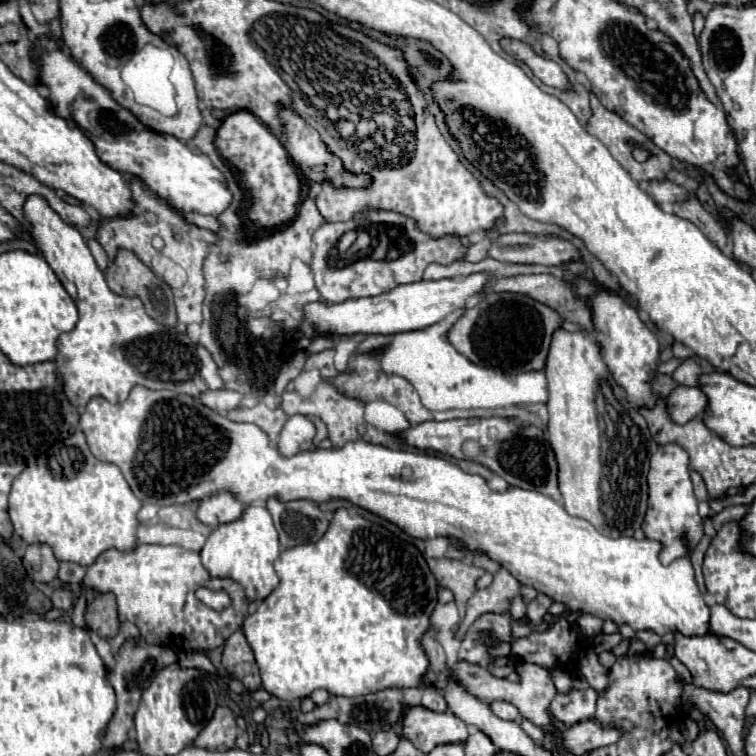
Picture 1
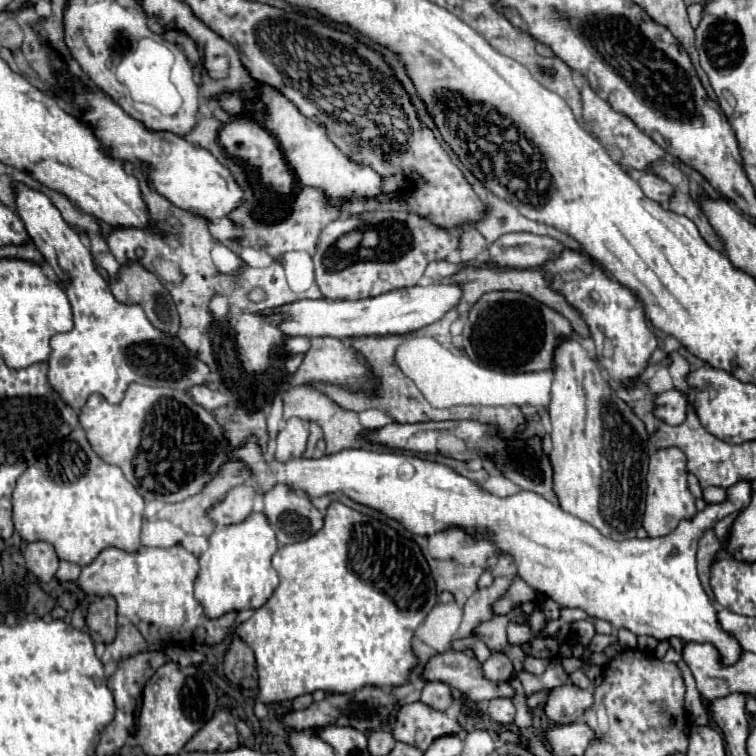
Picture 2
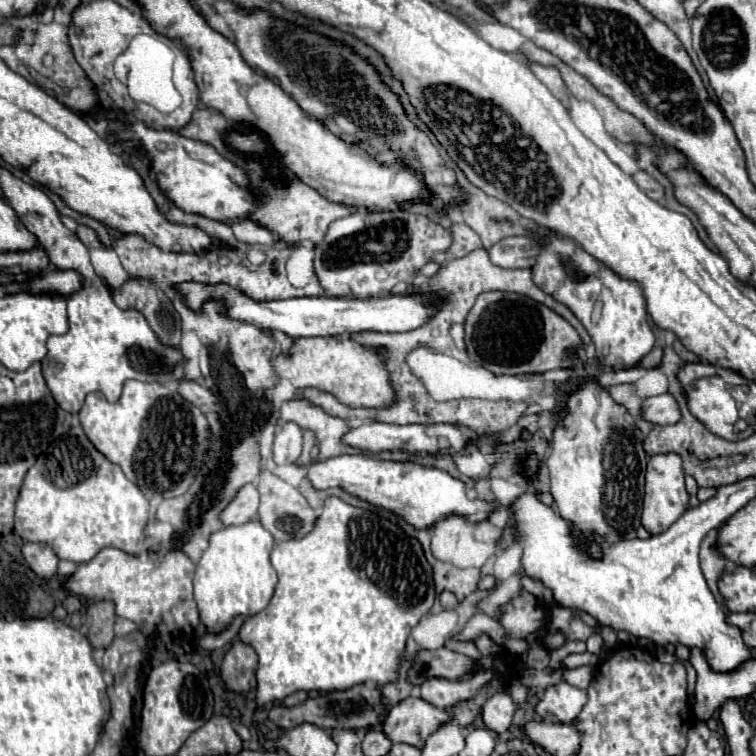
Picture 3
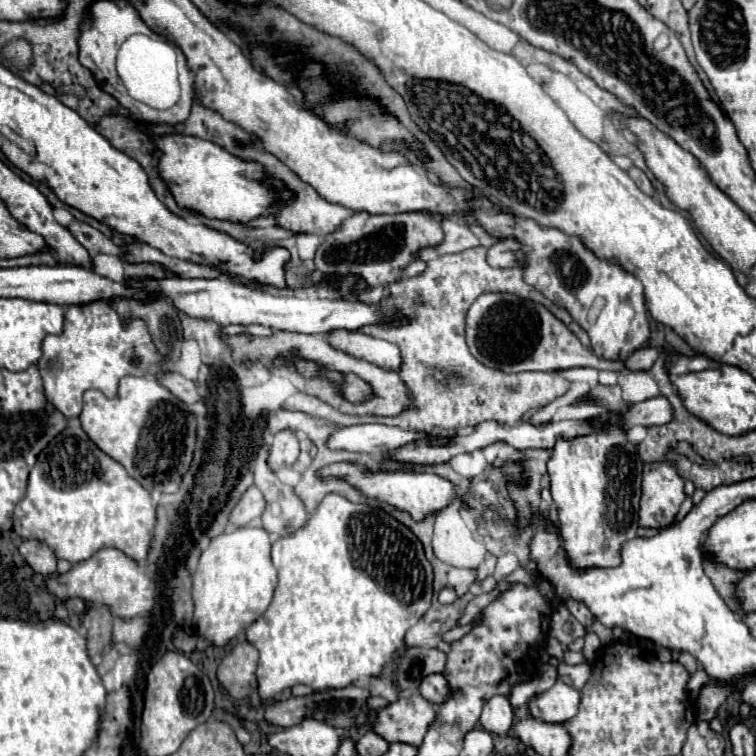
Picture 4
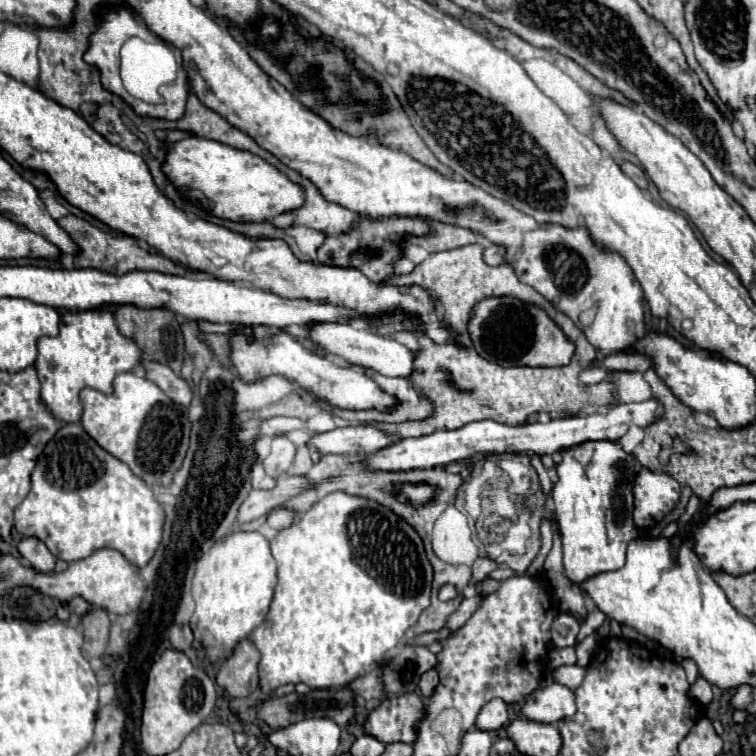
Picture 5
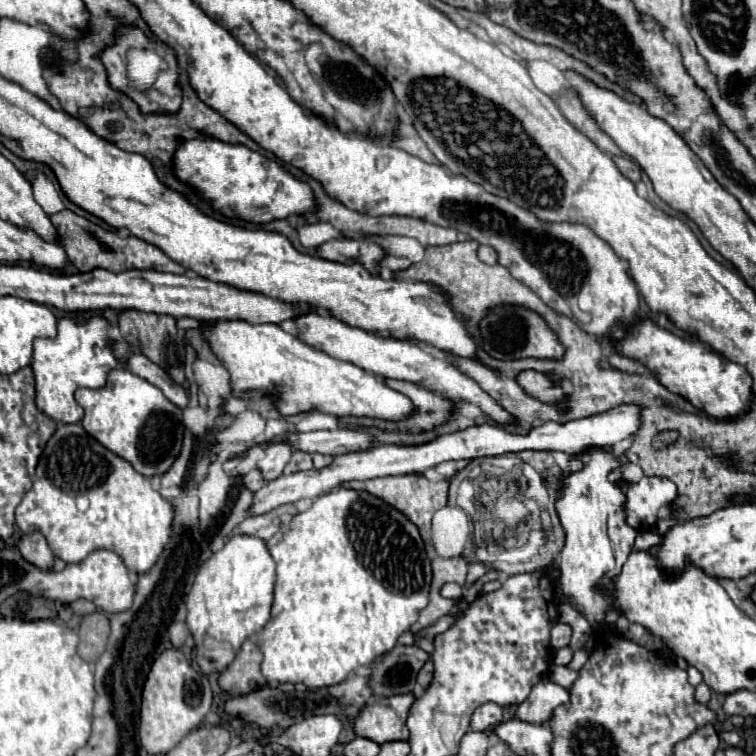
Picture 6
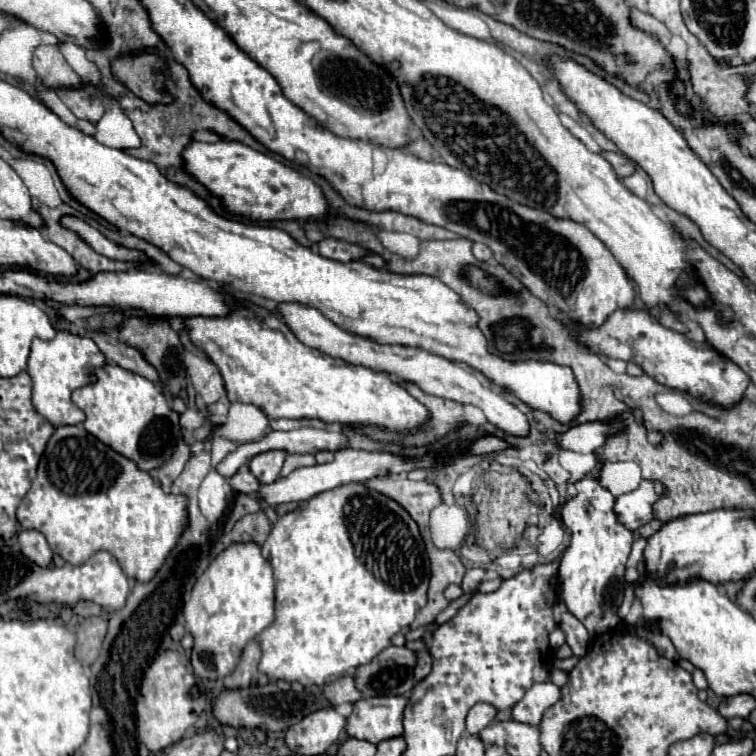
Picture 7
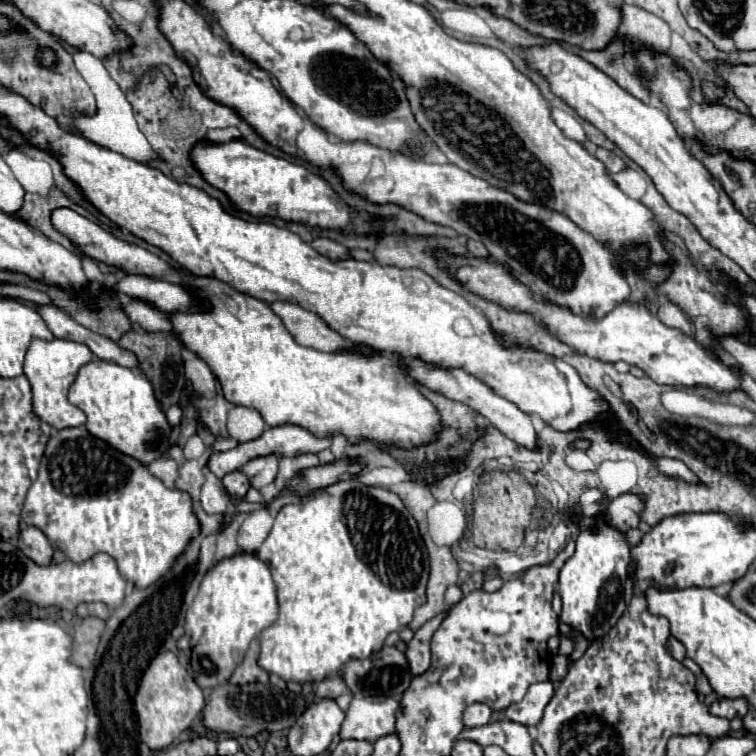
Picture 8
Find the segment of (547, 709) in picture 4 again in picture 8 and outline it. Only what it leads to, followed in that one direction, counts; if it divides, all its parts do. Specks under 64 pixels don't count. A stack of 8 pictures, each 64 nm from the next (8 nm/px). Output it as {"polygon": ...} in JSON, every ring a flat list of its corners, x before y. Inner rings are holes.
{"polygon":[[552,682,532,684,532,688,528,688,526,696,520,702,506,708,506,716,514,722,520,722,526,726,536,726,542,720,542,712,546,708,546,704,552,700,552,696,554,696]]}

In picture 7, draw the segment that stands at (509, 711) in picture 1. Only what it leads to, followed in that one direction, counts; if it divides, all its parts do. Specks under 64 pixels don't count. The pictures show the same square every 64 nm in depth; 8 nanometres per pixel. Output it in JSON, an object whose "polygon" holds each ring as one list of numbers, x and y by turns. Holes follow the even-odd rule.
{"polygon":[[476,704,470,708,468,718,466,718,466,730,470,734,478,734,480,730,484,730,494,718,496,718,498,710,492,704]]}

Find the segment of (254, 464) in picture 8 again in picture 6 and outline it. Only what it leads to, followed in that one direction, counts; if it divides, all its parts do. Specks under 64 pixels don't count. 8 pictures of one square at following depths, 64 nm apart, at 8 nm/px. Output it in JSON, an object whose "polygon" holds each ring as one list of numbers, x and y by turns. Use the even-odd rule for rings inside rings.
{"polygon":[[276,440,276,442,272,442,268,446,266,456,258,462,258,468,260,468,260,472,264,474,266,480,274,480,274,478,278,478,284,472,286,464,290,462,292,450,294,448,288,442,284,442,284,440]]}

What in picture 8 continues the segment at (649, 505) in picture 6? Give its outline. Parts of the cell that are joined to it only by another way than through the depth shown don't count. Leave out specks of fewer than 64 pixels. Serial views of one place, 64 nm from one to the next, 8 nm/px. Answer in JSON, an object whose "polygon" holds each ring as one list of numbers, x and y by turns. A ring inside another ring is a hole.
{"polygon":[[622,494,608,504,608,516,612,516,612,524,616,528,638,528,642,522,642,512,646,508,646,498,642,494]]}

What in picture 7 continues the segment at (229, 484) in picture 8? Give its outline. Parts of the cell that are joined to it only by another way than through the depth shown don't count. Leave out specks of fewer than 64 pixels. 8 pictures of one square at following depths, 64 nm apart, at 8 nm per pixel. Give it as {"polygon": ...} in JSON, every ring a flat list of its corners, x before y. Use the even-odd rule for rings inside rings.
{"polygon":[[236,472,232,478,230,478,230,484,234,490,238,492,254,492,256,488,260,488,260,480,252,474,252,472]]}

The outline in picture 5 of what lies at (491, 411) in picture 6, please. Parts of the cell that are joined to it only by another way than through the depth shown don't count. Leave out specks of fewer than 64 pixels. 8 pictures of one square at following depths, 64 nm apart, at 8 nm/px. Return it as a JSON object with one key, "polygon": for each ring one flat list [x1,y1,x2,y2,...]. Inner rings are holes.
{"polygon":[[324,324,324,328,312,328,310,336,312,336,312,340,316,340,316,344,320,344,326,350,326,354,334,354,334,356,346,360,348,364,372,368,372,370,376,370,384,376,404,376,404,378,408,378,410,372,412,372,412,350,408,350,404,344,400,344,396,340,372,334,364,326]]}

